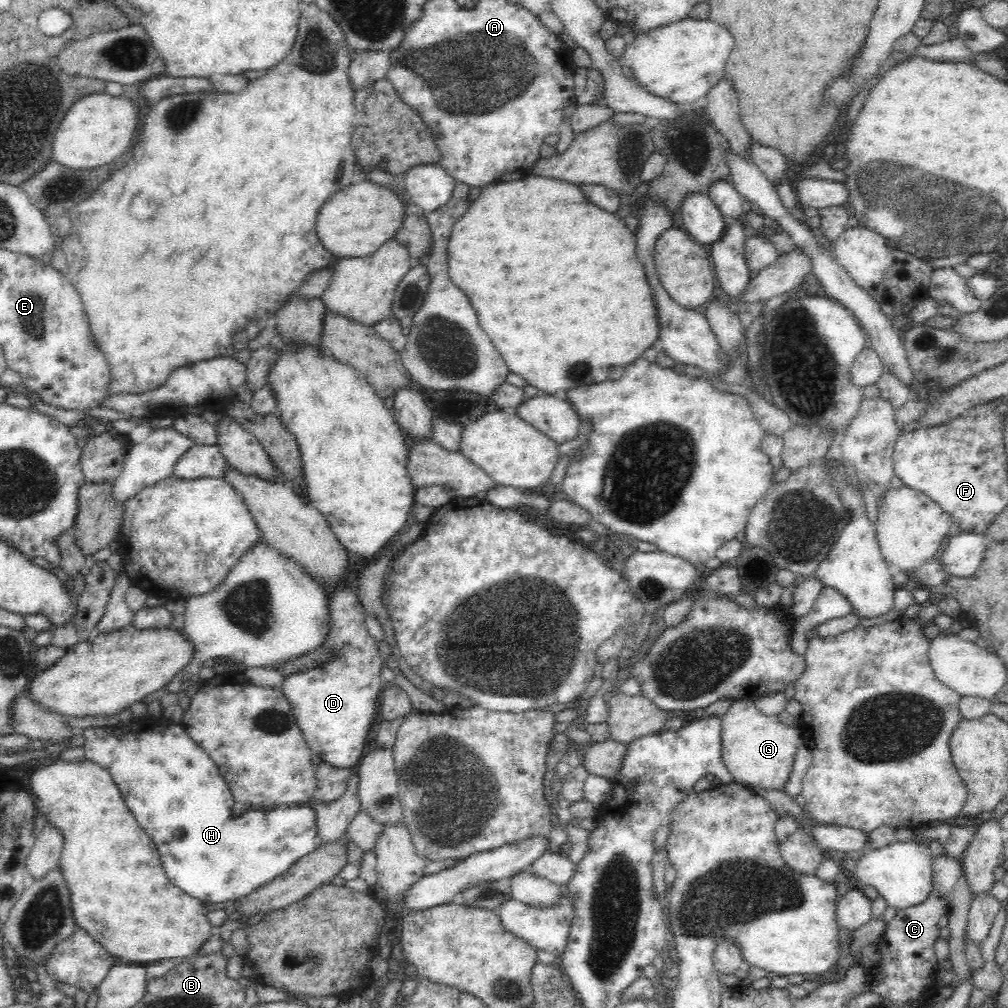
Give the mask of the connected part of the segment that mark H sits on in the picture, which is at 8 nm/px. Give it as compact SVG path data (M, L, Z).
M152 718L152 730L150 732L148 728L149 720L139 720L136 722L136 732L132 732L132 728L120 728L120 726L111 725L105 727L90 727L85 728L83 736L86 742L83 746L85 749L85 759L95 762L100 765L104 770L110 773L110 776L116 782L116 786L120 789L120 794L126 803L126 806L130 809L130 812L134 815L138 826L142 827L142 830L146 831L146 834L150 834L150 839L154 838L152 842L158 846L158 852L160 852L160 858L162 858L162 864L166 866L166 874L170 874L170 882L174 882L174 886L184 886L182 890L186 890L186 894L194 894L194 898L201 900L202 903L226 903L227 901L234 901L241 897L246 897L248 894L254 892L258 888L265 886L268 882L274 880L278 876L284 875L286 870L290 869L294 863L298 862L300 858L304 858L310 851L316 850L319 847L317 838L317 826L316 815L314 815L314 809L309 804L302 804L298 806L292 805L278 805L268 810L264 809L250 809L244 811L240 816L236 816L233 811L234 799L232 798L232 792L230 792L228 784L226 784L225 778L222 778L218 767L215 762L210 759L210 756L206 754L206 751L202 749L197 742L194 742L193 738L186 733L186 729L179 723L166 723L162 718L160 720L154 720Z

